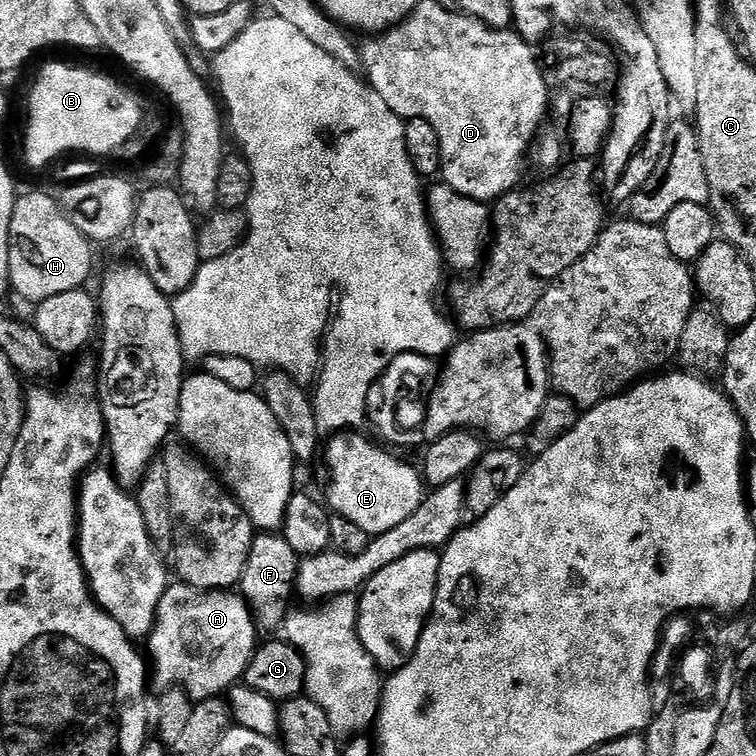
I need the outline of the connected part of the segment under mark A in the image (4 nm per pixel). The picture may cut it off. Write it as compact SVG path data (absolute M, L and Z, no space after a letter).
M169 583L158 602L152 632L146 638L146 645L148 644L146 656L150 661L151 683L153 680L160 690L182 686L193 701L209 700L215 696L223 697L228 689L243 677L248 663L257 652L256 635L258 629L252 611L248 609L243 596L235 591L203 592L200 588L192 588L189 584Z

